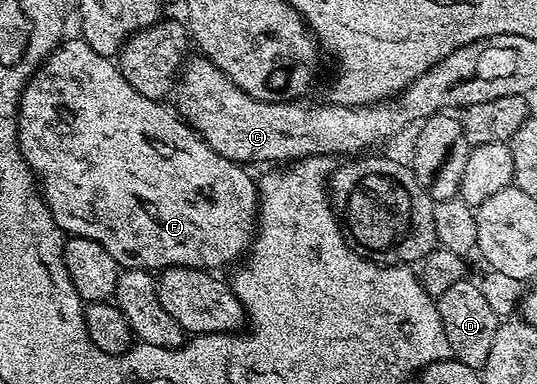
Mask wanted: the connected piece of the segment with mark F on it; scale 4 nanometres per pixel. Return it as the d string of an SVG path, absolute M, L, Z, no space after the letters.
M75 36L65 41L63 44L56 47L51 54L48 55L47 60L43 66L36 68L36 73L32 75L31 80L24 85L24 90L20 93L20 113L18 115L18 129L16 131L16 143L20 145L22 156L26 160L26 164L32 170L33 174L38 176L38 186L44 195L44 203L50 208L50 212L54 216L54 220L60 225L61 230L65 235L75 236L78 238L85 238L86 240L94 240L98 244L102 244L102 248L106 248L106 252L110 252L110 256L114 256L116 265L121 268L129 270L146 270L149 272L159 272L166 270L170 266L194 266L197 268L216 268L212 266L224 266L227 262L235 263L251 246L254 235L257 233L256 219L258 217L258 182L255 177L251 178L247 174L245 167L238 162L231 162L226 160L226 156L218 156L218 152L214 152L214 148L210 148L210 144L206 144L204 139L192 129L180 116L176 113L171 105L163 106L163 101L155 98L147 98L142 96L142 92L138 92L134 88L130 88L130 84L126 80L126 76L122 76L119 65L112 58L102 56L98 52L94 52L94 48L90 48L90 44L85 42L83 37Z

